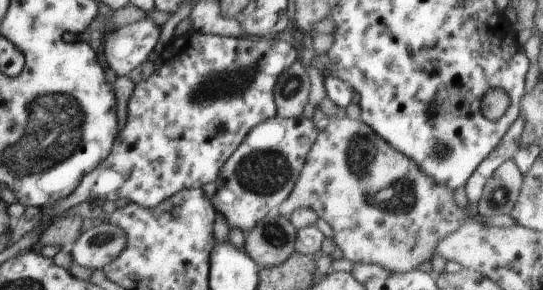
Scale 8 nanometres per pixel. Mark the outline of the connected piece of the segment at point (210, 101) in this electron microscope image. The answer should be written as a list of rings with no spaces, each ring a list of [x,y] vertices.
[[[196,29],[189,30],[181,37],[172,38],[163,48],[162,52],[155,59],[155,70],[146,80],[142,80],[134,85],[132,95],[127,103],[127,120],[124,128],[119,130],[116,140],[114,141],[110,154],[103,160],[92,172],[89,172],[74,190],[64,198],[51,202],[49,205],[39,207],[44,221],[56,221],[59,217],[66,216],[70,208],[86,202],[86,200],[99,200],[110,202],[118,202],[118,206],[122,206],[122,202],[136,202],[140,206],[152,208],[164,199],[172,197],[173,194],[184,189],[200,189],[208,182],[214,182],[217,179],[220,167],[234,154],[234,151],[242,144],[246,135],[257,124],[277,116],[277,106],[274,100],[274,86],[276,86],[278,77],[284,72],[295,60],[296,50],[286,41],[277,39],[262,39],[261,41],[253,41],[242,37],[218,36],[217,34],[204,34]]]

